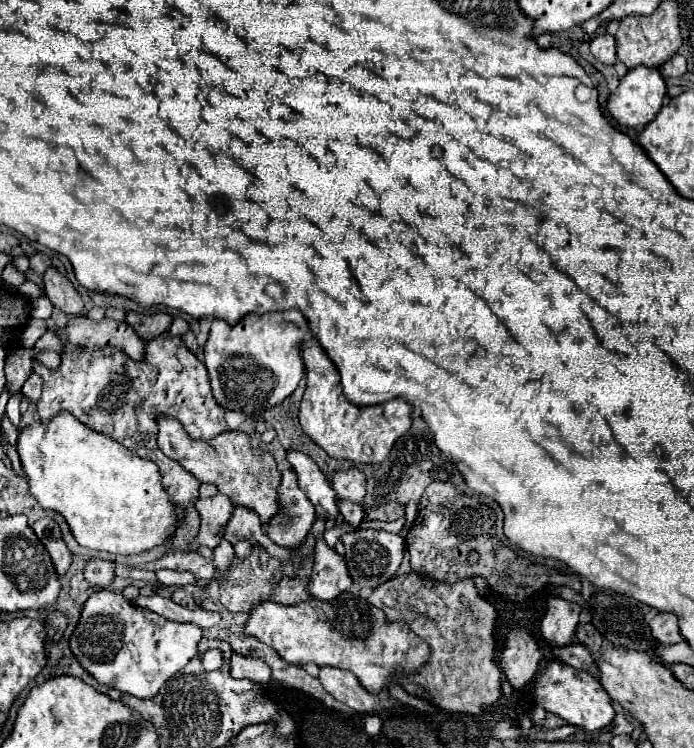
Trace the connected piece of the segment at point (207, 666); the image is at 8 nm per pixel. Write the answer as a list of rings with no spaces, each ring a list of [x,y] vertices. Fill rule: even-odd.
[[[218,649],[209,650],[202,656],[202,665],[206,672],[214,671],[223,664],[222,652]]]

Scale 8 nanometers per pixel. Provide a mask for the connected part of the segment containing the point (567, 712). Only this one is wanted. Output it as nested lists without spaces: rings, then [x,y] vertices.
[[[559,660],[549,662],[535,676],[535,704],[545,712],[551,712],[573,726],[581,726],[583,730],[599,730],[607,726],[615,718],[615,710],[611,708],[611,698],[603,690],[601,682],[583,670],[575,670],[573,666],[561,663]]]

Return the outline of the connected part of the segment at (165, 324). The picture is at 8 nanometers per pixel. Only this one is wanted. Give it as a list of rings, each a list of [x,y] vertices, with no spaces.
[[[129,310],[125,314],[125,320],[135,328],[135,332],[143,340],[151,340],[151,338],[167,332],[173,318],[167,312],[147,312],[147,310],[135,312],[135,310]]]

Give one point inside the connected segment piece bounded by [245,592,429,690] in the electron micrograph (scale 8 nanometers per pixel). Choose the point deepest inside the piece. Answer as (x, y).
(347, 632)

